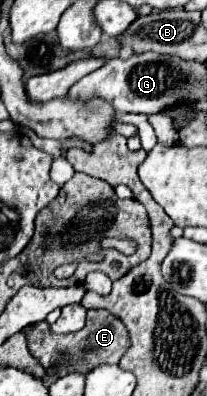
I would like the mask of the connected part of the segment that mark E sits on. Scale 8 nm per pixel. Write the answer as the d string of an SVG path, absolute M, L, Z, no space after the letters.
M107 309L87 311L87 323L79 333L55 335L49 331L47 321L29 325L25 329L25 333L27 333L27 347L29 347L31 355L43 365L43 369L51 377L63 377L73 371L87 373L103 363L119 363L119 359L131 345L131 339L129 339L129 333L127 333L123 321L117 319L113 313L109 313Z

